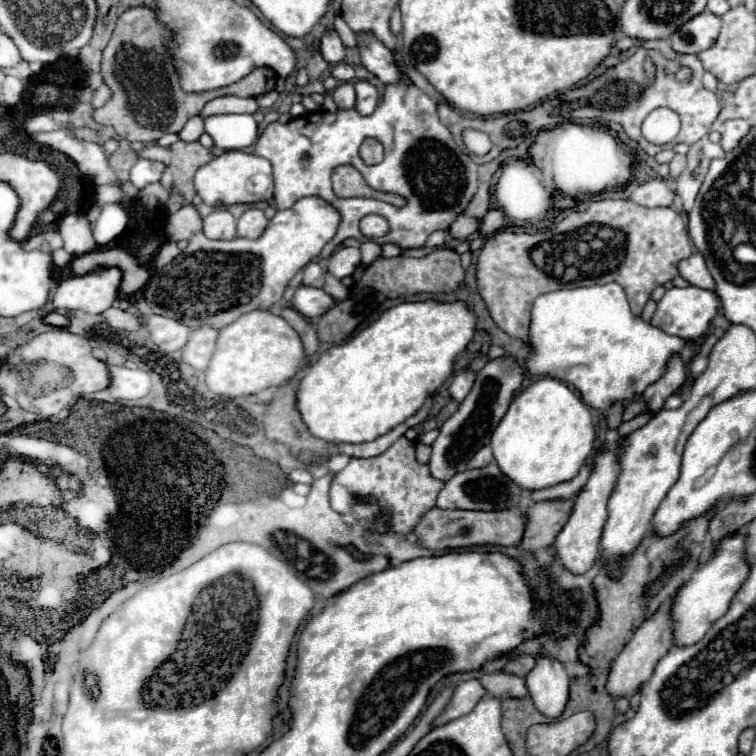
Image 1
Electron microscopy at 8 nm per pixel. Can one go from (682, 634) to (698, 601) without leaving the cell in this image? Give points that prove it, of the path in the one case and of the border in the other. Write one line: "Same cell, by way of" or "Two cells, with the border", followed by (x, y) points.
Same cell, by way of (687, 618)

